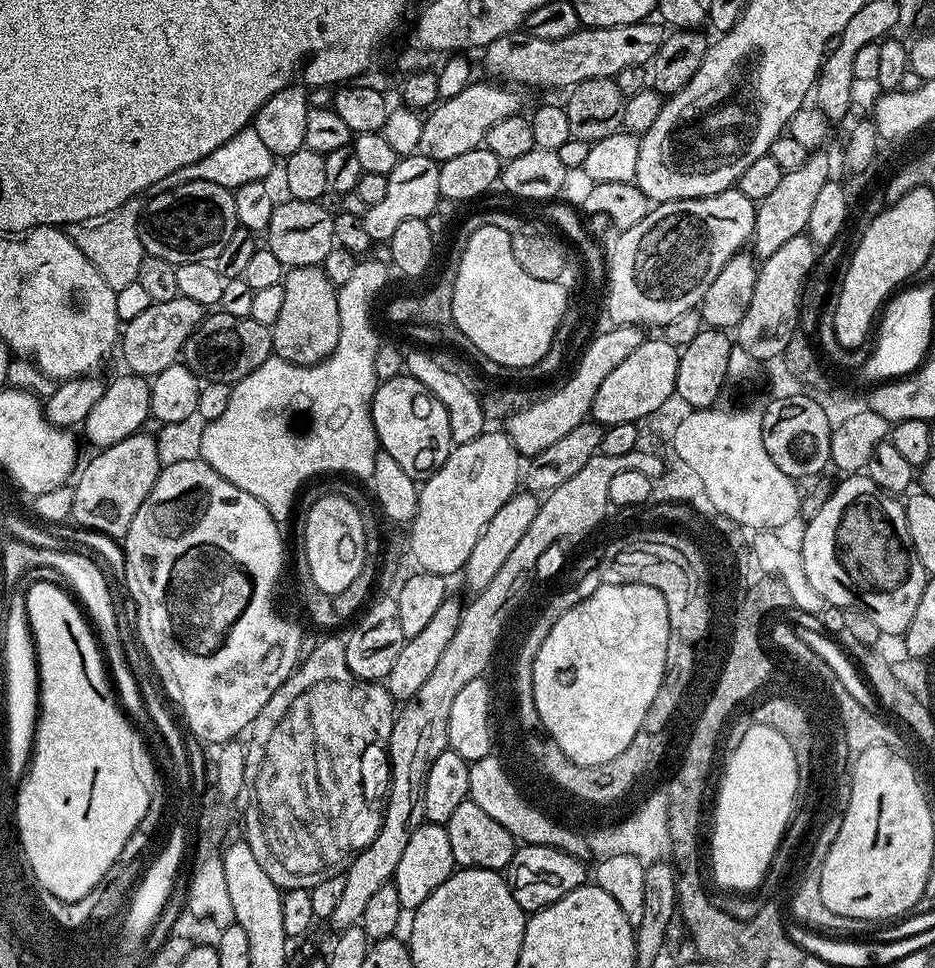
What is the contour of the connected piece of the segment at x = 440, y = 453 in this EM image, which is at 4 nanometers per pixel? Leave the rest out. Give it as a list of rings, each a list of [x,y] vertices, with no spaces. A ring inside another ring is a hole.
[[[401,374],[381,383],[373,394],[371,411],[379,447],[389,452],[394,462],[409,474],[431,474],[441,468],[452,453],[450,422],[442,402],[438,402],[432,393],[425,392],[411,374]]]

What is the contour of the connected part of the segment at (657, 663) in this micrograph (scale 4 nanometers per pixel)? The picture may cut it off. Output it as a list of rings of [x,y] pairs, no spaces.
[[[601,583],[588,597],[577,602],[572,609],[554,622],[554,628],[546,635],[546,640],[533,659],[533,694],[537,706],[539,727],[549,732],[550,740],[560,747],[576,765],[582,767],[598,767],[600,764],[618,758],[631,744],[631,740],[640,733],[646,710],[650,710],[650,702],[654,702],[654,694],[662,686],[664,667],[666,666],[666,650],[664,645],[668,638],[668,620],[666,602],[663,596],[652,586],[646,585],[608,585]]]

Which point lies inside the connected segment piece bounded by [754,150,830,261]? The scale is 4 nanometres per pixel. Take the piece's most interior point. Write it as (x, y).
(783, 214)

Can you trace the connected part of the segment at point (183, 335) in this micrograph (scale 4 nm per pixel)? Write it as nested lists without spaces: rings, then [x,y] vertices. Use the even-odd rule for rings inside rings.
[[[177,296],[170,302],[156,302],[144,310],[132,321],[125,323],[120,336],[122,356],[129,373],[145,378],[155,378],[164,369],[168,369],[183,353],[189,337],[206,318],[205,305]]]

